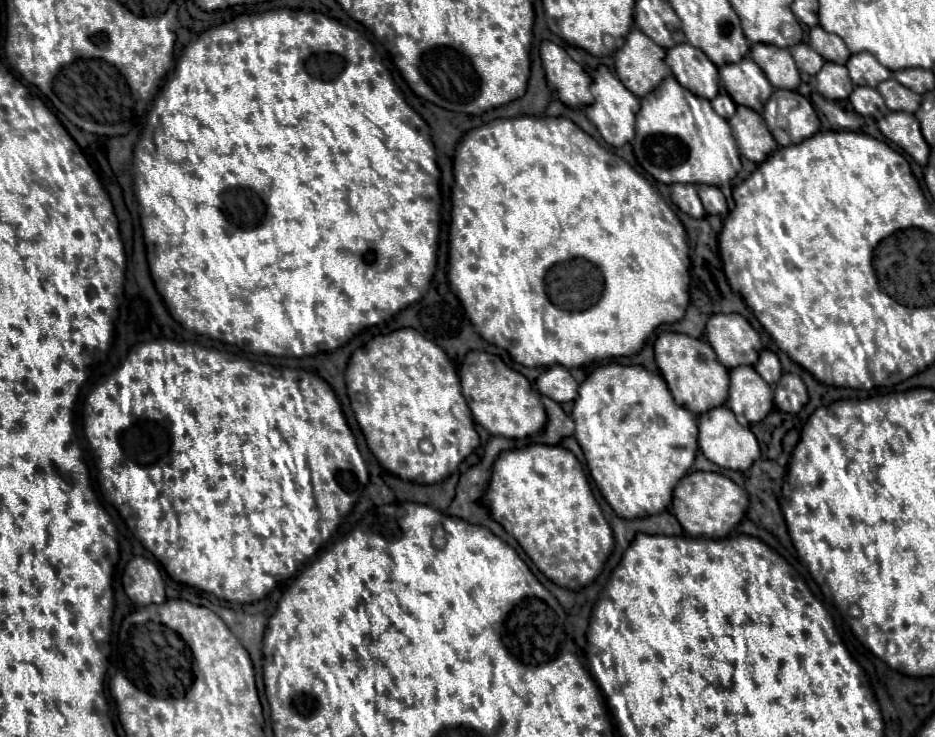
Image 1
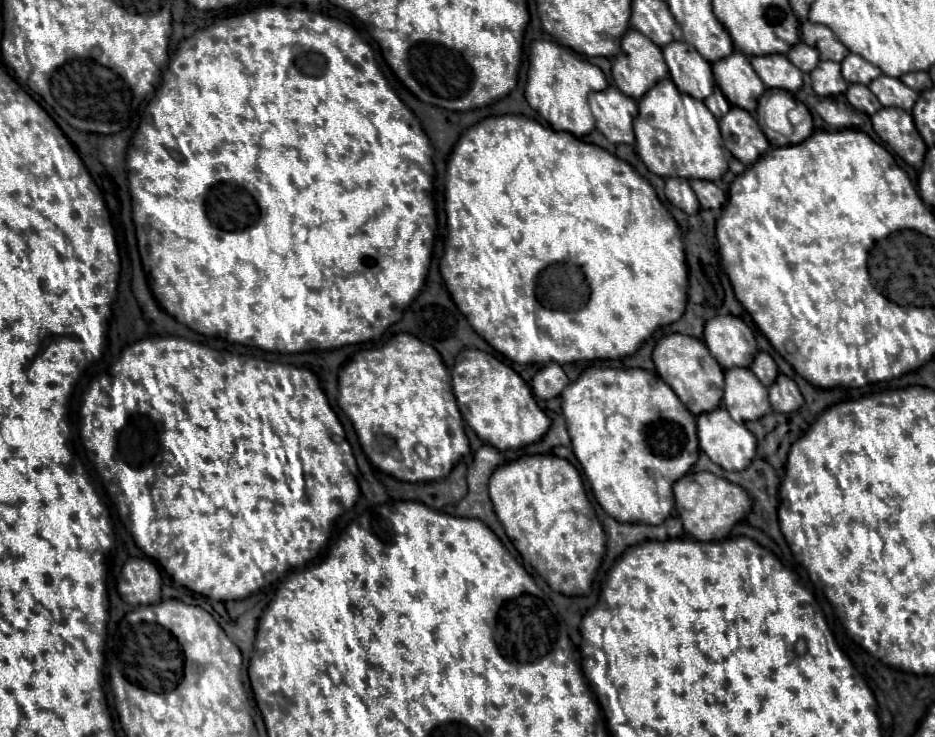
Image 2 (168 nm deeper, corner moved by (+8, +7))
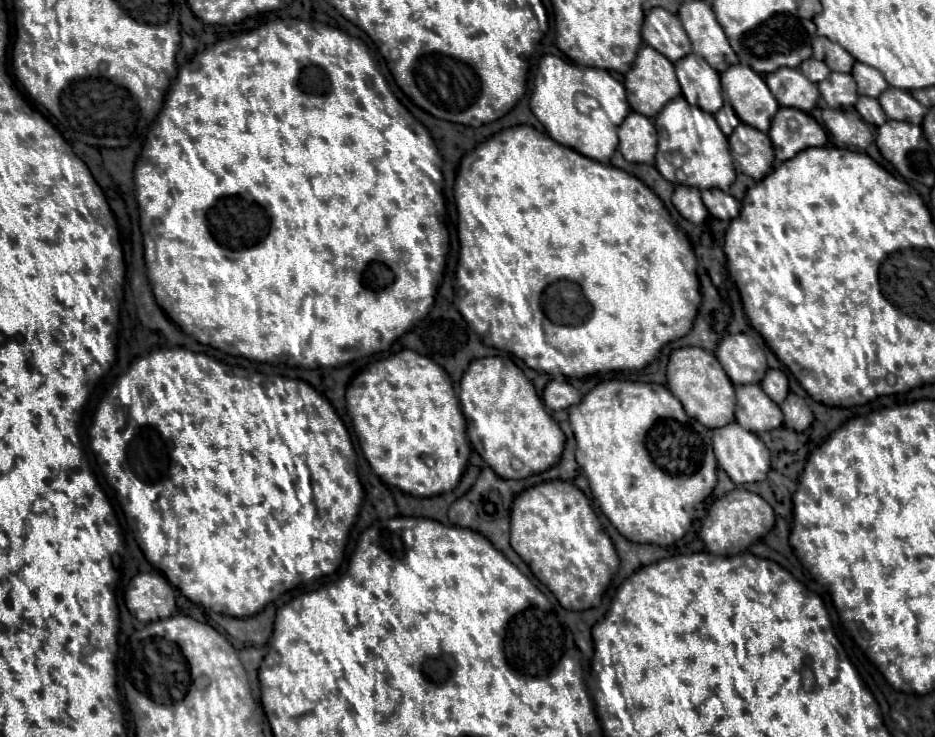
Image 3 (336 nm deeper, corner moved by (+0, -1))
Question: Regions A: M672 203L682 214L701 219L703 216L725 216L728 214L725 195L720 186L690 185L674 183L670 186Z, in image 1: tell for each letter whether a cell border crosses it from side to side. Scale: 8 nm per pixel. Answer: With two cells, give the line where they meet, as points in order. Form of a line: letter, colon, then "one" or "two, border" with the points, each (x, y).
A: two, border (696, 186), (696, 193), (707, 214)

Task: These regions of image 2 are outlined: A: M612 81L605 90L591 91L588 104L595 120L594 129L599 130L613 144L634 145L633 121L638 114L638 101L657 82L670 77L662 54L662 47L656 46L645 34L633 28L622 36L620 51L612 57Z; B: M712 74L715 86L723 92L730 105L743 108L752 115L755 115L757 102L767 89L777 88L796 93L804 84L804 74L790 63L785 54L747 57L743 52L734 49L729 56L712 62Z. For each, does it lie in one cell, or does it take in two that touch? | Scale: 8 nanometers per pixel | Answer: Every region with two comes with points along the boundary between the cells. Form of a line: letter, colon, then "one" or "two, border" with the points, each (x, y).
A: two, border (610, 83), (624, 93), (637, 101)
B: two, border (750, 57), (750, 64), (766, 89)

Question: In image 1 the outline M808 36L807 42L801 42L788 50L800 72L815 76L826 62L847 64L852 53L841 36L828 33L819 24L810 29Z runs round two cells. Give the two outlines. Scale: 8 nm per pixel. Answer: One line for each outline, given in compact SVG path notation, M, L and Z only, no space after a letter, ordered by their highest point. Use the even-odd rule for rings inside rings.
M818 24L810 29L807 44L819 53L826 62L846 65L852 53L841 36L828 33Z
M801 42L798 45L790 47L788 50L797 64L797 69L802 73L807 73L809 76L815 76L822 69L825 60L823 57L816 53L807 42Z

